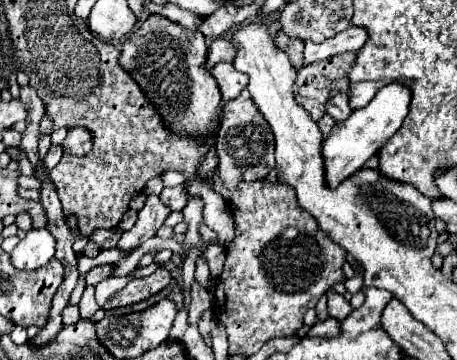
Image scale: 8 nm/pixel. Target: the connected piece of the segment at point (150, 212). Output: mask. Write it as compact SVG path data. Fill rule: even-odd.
M148 195L144 207L138 211L136 225L130 231L122 233L122 237L118 241L118 249L130 253L138 245L142 245L150 237L154 237L156 229L162 227L162 223L168 217L168 213L170 213L170 209L164 207L164 203L160 203L160 199L156 195Z

